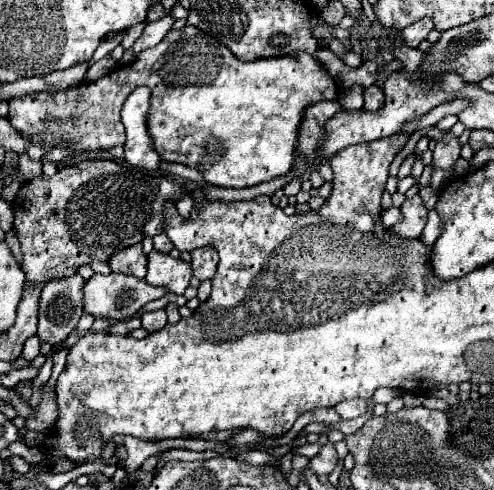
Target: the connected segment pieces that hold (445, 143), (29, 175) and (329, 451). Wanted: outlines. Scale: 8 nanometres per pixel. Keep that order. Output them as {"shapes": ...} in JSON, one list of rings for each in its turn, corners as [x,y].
{"shapes":[[[[452,134],[444,136],[432,152],[434,154],[434,166],[442,168],[442,170],[452,168],[454,162],[460,158],[460,150],[462,150],[462,144],[456,136],[452,136]]],[[[24,152],[24,154],[20,154],[20,172],[24,174],[26,180],[32,180],[36,176],[42,176],[42,162],[40,160],[32,160]]],[[[326,442],[320,452],[310,460],[310,466],[316,474],[330,474],[338,462],[338,454],[332,442]]]]}

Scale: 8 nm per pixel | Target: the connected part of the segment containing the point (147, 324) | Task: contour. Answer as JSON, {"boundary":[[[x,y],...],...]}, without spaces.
{"boundary":[[[154,310],[154,312],[142,314],[142,328],[146,328],[148,332],[156,332],[156,330],[164,328],[164,324],[166,324],[166,312],[164,310]]]}

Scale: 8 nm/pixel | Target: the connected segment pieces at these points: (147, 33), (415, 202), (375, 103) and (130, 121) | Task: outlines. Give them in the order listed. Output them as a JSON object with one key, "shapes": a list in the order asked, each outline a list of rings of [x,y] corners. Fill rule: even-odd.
{"shapes":[[[[166,16],[166,18],[158,20],[158,22],[146,24],[142,36],[134,42],[134,46],[132,46],[132,50],[130,50],[132,56],[138,56],[142,50],[146,50],[146,48],[150,48],[150,46],[156,46],[156,44],[166,36],[166,32],[172,28],[172,22],[174,22],[174,18]]],[[[414,196],[414,198],[406,198],[404,204],[400,206],[400,212],[402,212],[402,220],[396,222],[390,232],[394,232],[396,236],[400,238],[420,238],[424,226],[426,226],[426,208],[420,200],[420,196]]],[[[376,84],[364,88],[364,108],[366,110],[378,110],[382,104],[384,104],[384,92]]],[[[136,88],[122,106],[122,122],[126,128],[124,160],[136,168],[156,170],[160,156],[152,150],[152,140],[146,132],[146,112],[150,106],[150,88]]]]}

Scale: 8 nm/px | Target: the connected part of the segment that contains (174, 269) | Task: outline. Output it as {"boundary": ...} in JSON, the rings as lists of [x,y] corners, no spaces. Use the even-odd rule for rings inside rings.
{"boundary":[[[152,250],[148,254],[148,274],[146,282],[154,286],[166,286],[174,294],[184,294],[192,278],[190,264],[182,258],[172,258],[170,254],[162,254]]]}

